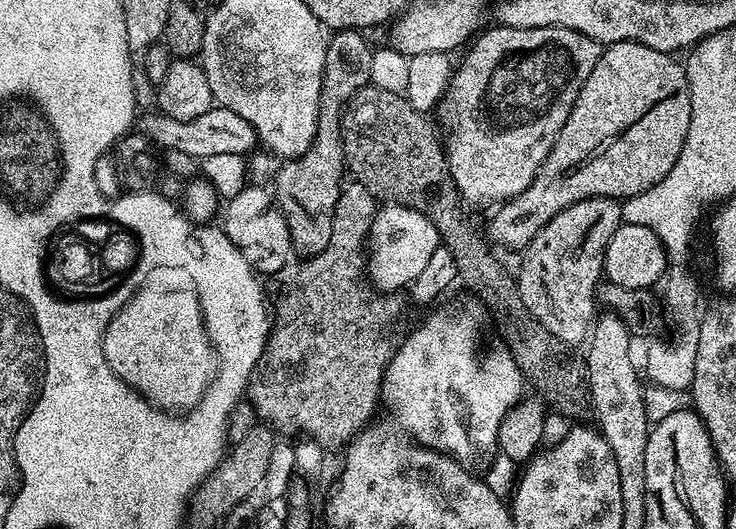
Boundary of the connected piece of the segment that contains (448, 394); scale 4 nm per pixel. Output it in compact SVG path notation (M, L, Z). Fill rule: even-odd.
M440 308L425 324L420 325L402 344L395 349L391 363L384 372L384 381L380 387L380 398L383 407L388 407L390 415L396 419L396 424L403 435L413 439L417 444L423 444L425 448L433 448L436 452L443 452L445 456L452 457L453 460L463 464L469 470L476 470L479 464L488 464L492 460L492 455L497 455L498 445L496 439L500 433L502 422L506 418L506 414L516 404L520 403L525 395L526 381L524 373L521 372L519 366L514 362L514 358L507 350L500 352L488 352L483 356L480 353L480 316L472 308Z

